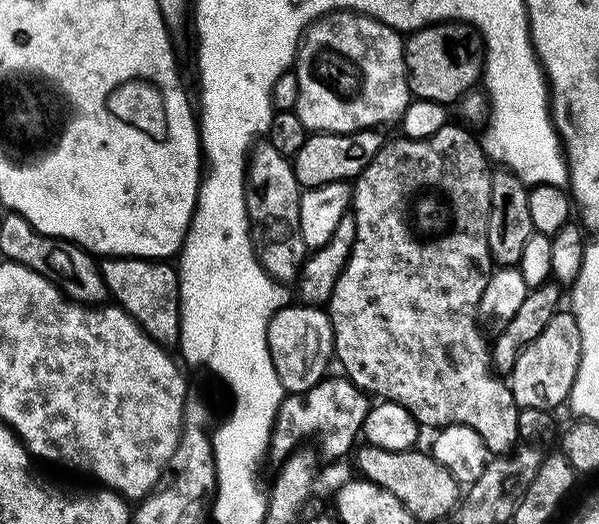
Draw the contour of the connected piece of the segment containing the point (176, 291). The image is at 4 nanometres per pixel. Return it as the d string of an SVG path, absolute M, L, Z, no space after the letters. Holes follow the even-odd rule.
M117 256L99 261L109 297L140 323L151 340L172 346L180 338L180 277L171 263L145 260L139 256ZM116 299L116 300L115 300Z

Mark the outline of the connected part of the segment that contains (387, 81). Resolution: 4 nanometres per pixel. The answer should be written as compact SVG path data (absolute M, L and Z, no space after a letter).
M328 12L312 21L300 37L294 61L298 80L298 102L294 110L309 133L363 132L379 129L379 124L392 124L395 120L397 123L410 103L404 42L401 33L360 12Z

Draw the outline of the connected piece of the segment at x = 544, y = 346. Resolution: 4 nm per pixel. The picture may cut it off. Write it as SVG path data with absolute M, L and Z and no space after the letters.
M557 311L556 318L550 320L546 330L542 330L542 334L538 334L538 338L534 338L532 344L520 350L520 357L516 359L516 365L512 368L510 387L517 408L533 408L548 412L560 403L563 405L576 381L581 354L582 334L571 311Z

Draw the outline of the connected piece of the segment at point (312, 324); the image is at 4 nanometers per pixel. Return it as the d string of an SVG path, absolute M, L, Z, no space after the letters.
M287 306L276 312L268 327L268 349L274 370L282 382L285 393L309 392L325 379L328 363L334 360L334 335L332 318L327 311L316 306Z

